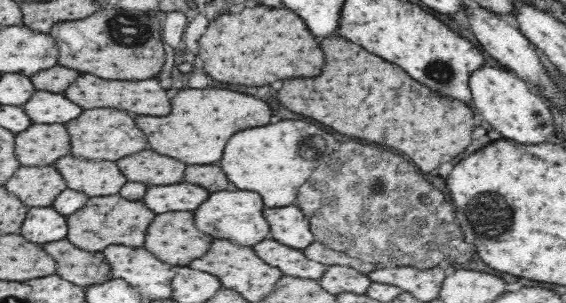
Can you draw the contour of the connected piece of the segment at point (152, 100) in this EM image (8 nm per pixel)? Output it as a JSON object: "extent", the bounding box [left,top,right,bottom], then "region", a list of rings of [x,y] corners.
{"extent":[67,74,171,116],"region":[[[91,74],[79,76],[67,90],[67,98],[75,102],[77,106],[89,110],[89,108],[119,108],[135,114],[151,114],[151,116],[167,116],[171,112],[171,104],[167,98],[167,90],[159,86],[157,80],[143,80],[143,82],[113,82],[95,78]]]}

